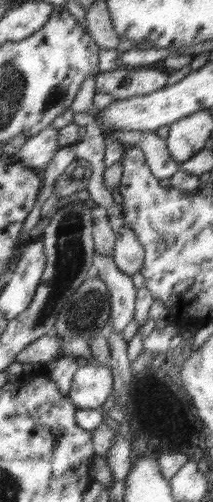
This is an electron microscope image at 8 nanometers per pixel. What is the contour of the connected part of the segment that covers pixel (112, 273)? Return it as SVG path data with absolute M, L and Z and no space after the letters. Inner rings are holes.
M96 253L92 259L93 273L99 276L110 292L111 317L113 327L121 333L134 318L137 290L133 280L124 274L113 261L113 257Z

